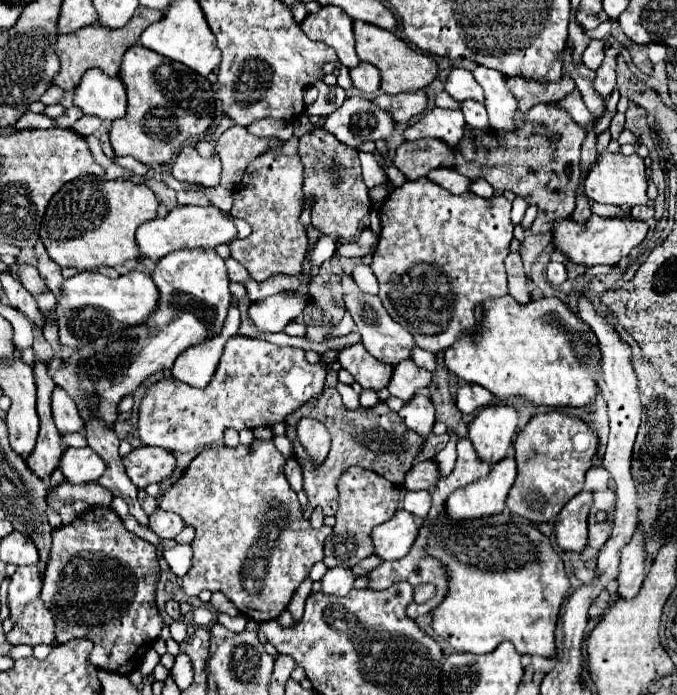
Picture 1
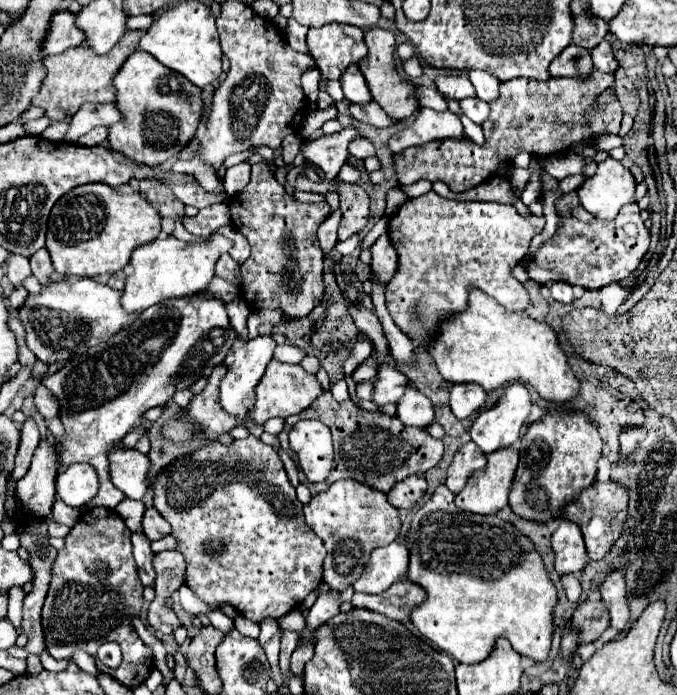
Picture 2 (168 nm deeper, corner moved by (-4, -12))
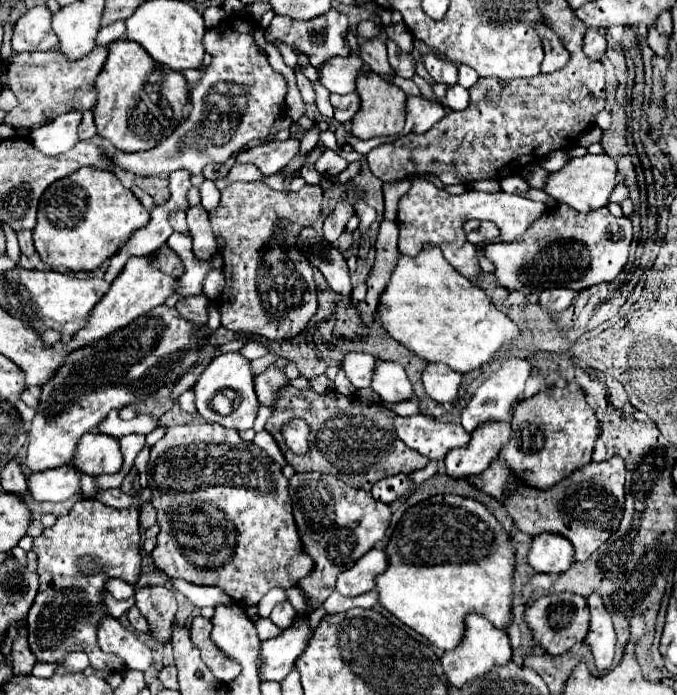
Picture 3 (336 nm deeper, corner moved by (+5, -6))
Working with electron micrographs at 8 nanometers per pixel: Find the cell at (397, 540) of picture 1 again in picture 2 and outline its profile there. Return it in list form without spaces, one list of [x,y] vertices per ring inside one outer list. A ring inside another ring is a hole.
[[[397,538],[387,546],[375,548],[363,574],[353,582],[355,592],[379,594],[393,582],[407,576],[409,550],[405,538]]]

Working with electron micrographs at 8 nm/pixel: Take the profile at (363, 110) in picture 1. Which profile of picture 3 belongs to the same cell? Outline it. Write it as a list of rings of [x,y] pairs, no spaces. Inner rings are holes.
[[[290,138],[284,142],[266,142],[266,144],[256,144],[248,150],[242,150],[238,154],[238,162],[250,162],[254,164],[264,176],[272,176],[278,170],[282,170],[300,150],[300,142]]]

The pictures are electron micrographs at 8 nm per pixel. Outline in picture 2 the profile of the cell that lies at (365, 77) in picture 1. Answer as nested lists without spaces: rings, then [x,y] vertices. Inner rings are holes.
[[[357,64],[349,66],[345,76],[341,76],[341,84],[343,84],[343,92],[345,92],[345,98],[353,104],[367,104],[371,102],[371,92],[369,92],[369,86],[361,74],[361,70],[357,68]]]

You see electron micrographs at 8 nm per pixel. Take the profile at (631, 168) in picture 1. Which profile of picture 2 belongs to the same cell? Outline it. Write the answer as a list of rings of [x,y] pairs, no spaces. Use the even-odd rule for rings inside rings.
[[[607,158],[579,188],[581,206],[595,218],[613,220],[621,206],[635,202],[635,176],[621,162]]]

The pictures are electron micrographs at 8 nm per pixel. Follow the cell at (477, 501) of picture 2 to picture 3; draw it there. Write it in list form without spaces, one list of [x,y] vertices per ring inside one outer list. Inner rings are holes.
[[[484,422],[484,426],[480,424],[472,434],[470,434],[470,442],[466,446],[454,448],[446,454],[444,458],[444,470],[450,478],[468,478],[468,476],[476,476],[480,472],[484,472],[490,462],[500,454],[500,448],[508,442],[510,438],[510,422]]]

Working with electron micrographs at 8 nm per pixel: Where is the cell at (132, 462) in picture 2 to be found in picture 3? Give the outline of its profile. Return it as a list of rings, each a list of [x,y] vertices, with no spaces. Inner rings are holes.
[[[88,432],[76,444],[76,454],[72,458],[72,466],[82,474],[102,476],[114,474],[122,468],[122,452],[116,438],[106,434]]]

